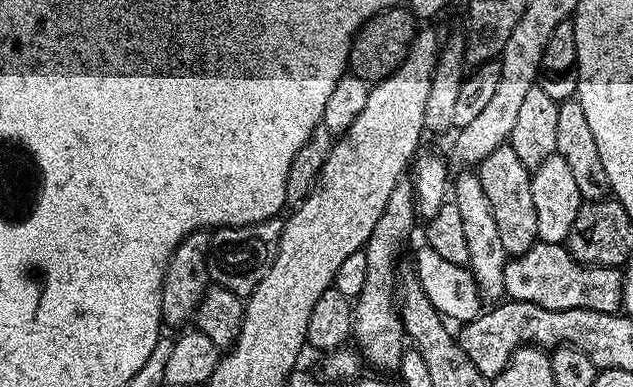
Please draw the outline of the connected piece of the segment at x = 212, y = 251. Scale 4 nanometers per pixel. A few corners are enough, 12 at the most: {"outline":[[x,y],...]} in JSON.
{"outline":[[285,219],[210,234],[210,284],[248,297],[277,256]]}

